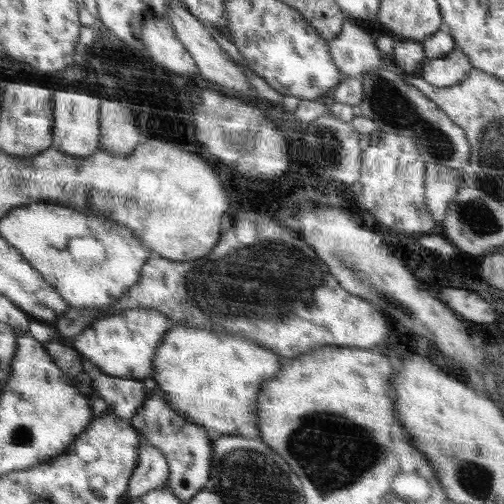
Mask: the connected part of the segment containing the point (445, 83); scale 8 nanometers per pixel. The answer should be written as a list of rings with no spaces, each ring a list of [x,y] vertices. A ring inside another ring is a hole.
[[[455,48],[442,58],[426,59],[419,76],[431,86],[445,88],[463,82],[472,68],[468,56]]]

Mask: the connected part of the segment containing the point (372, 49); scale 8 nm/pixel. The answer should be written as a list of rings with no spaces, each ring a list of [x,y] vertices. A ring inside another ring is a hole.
[[[345,21],[336,38],[324,41],[342,78],[360,77],[364,72],[382,67],[382,56],[372,37],[352,22]]]

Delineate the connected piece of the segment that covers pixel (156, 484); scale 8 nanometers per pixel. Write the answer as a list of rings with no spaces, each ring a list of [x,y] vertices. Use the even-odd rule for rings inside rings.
[[[139,434],[139,464],[129,482],[129,499],[134,500],[150,494],[157,489],[164,489],[169,482],[170,468],[166,458],[154,446]]]

